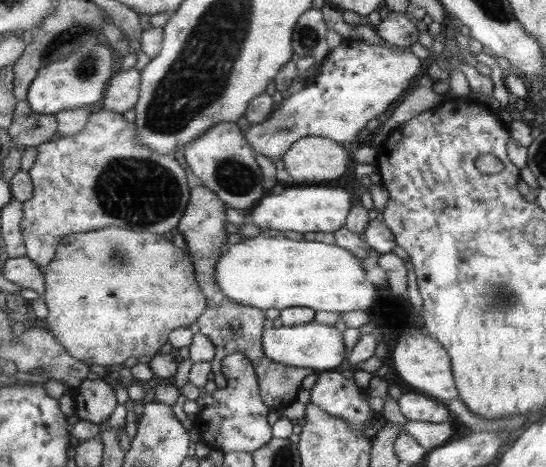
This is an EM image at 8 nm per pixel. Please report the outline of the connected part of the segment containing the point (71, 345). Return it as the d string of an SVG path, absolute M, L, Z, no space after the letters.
M119 227L102 228L93 232L71 233L64 236L56 246L54 259L49 261L48 267L43 271L45 281L45 295L43 299L48 308L46 327L54 334L54 337L66 349L67 353L82 361L86 366L92 365L107 366L123 364L131 357L141 358L142 356L155 356L160 353L160 349L167 343L171 331L180 327L188 328L194 321L204 313L206 309L206 298L195 278L195 269L189 254L185 248L177 247L172 241L166 240L164 236L150 232L137 232L131 229Z

